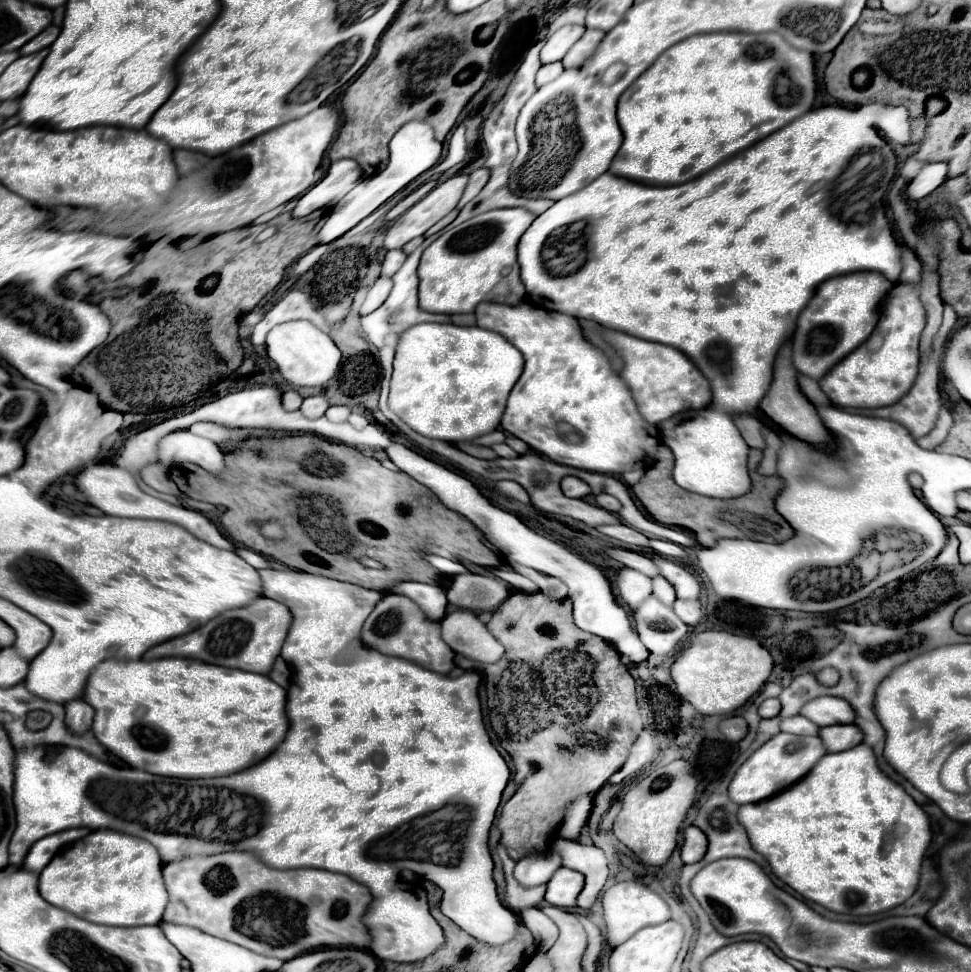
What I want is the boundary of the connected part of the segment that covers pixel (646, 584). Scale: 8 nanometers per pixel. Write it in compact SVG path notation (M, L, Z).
M622 568L616 578L616 586L620 590L622 600L632 608L638 610L640 604L652 594L652 578L646 574L632 570L632 568Z

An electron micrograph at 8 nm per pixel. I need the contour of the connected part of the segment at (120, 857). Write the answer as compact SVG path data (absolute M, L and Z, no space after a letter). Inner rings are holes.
M114 830L90 832L58 852L42 870L38 890L52 906L104 926L160 924L168 904L158 850L146 840Z

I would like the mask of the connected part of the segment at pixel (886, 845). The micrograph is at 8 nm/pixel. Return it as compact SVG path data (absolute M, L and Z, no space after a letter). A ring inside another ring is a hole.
M868 744L826 754L800 782L782 794L758 804L740 806L738 822L746 828L752 848L766 856L772 872L782 882L806 900L822 904L832 912L852 916L882 914L906 902L918 888L922 858L932 840L926 812L900 784L880 772Z

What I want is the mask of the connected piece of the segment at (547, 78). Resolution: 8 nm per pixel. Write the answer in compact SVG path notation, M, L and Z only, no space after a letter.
M552 62L552 64L542 66L542 68L538 70L538 74L536 74L536 86L544 86L544 84L556 80L562 72L564 72L564 66L562 66L560 62Z

